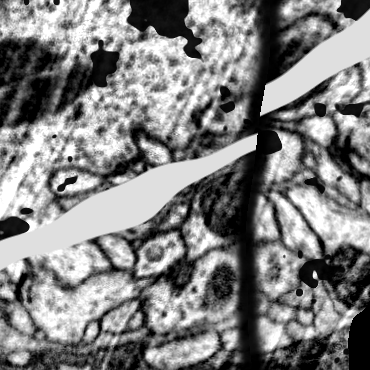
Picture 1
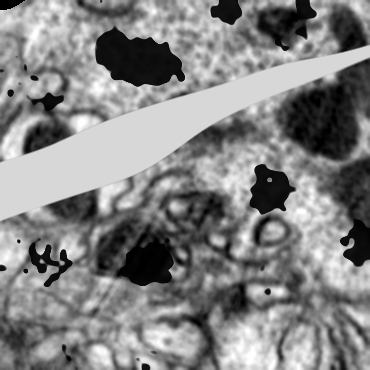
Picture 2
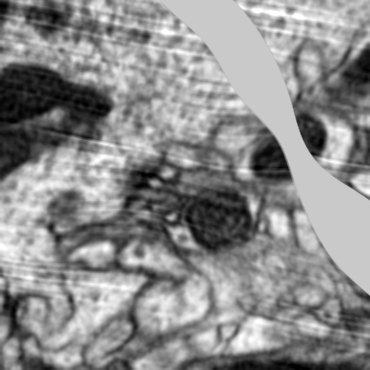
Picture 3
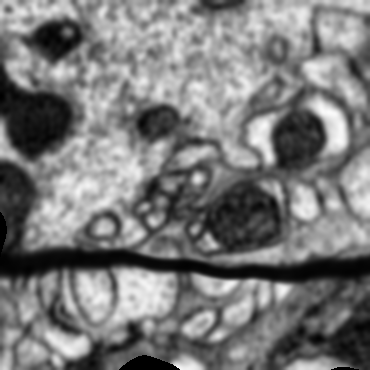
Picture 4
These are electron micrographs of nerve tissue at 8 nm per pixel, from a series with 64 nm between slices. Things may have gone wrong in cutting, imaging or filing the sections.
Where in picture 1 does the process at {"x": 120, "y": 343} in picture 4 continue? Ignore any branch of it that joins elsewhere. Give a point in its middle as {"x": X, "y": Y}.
{"x": 92, "y": 332}

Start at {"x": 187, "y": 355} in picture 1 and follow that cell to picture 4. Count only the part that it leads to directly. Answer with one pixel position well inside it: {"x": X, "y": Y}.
{"x": 202, "y": 322}

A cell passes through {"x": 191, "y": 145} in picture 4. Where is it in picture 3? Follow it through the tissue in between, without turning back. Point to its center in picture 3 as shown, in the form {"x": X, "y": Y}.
{"x": 180, "y": 158}

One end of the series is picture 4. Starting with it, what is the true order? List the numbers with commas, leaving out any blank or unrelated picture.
4, 2, 3, 1

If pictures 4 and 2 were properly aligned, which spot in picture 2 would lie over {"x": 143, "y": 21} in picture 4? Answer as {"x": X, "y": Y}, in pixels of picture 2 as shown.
{"x": 193, "y": 17}

